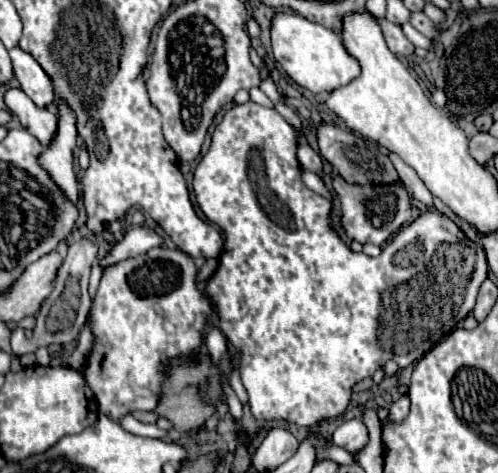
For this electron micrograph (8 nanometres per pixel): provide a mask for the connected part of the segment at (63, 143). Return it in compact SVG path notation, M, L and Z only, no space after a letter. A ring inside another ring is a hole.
M54 100L58 106L58 128L50 144L38 156L38 164L50 174L54 184L62 190L64 198L72 204L78 202L78 179L74 174L74 156L72 150L76 148L76 114L74 110L62 100Z

